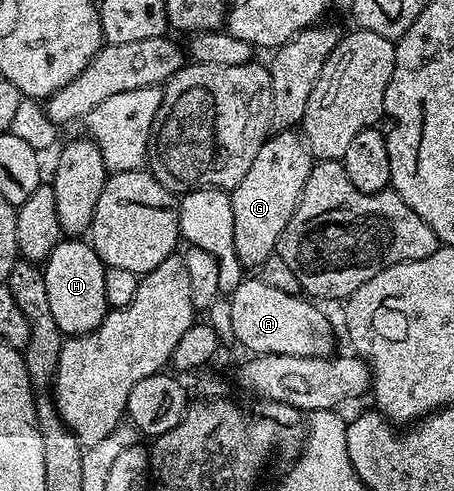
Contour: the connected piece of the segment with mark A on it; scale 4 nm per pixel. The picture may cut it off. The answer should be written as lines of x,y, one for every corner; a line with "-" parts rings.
244,278
229,301
234,339
241,347
248,348
248,353
330,357
336,351
330,318
318,308
318,303
302,295
284,294
273,286
265,286
258,278

